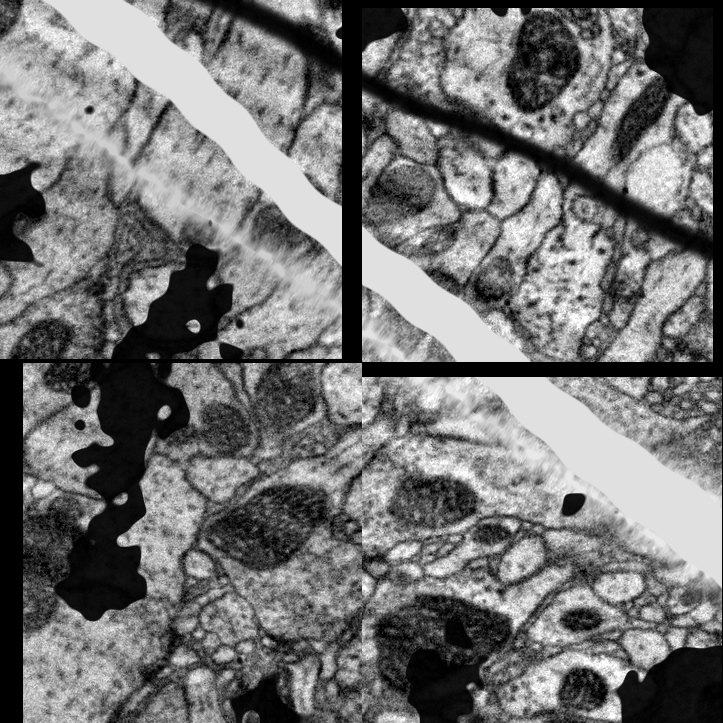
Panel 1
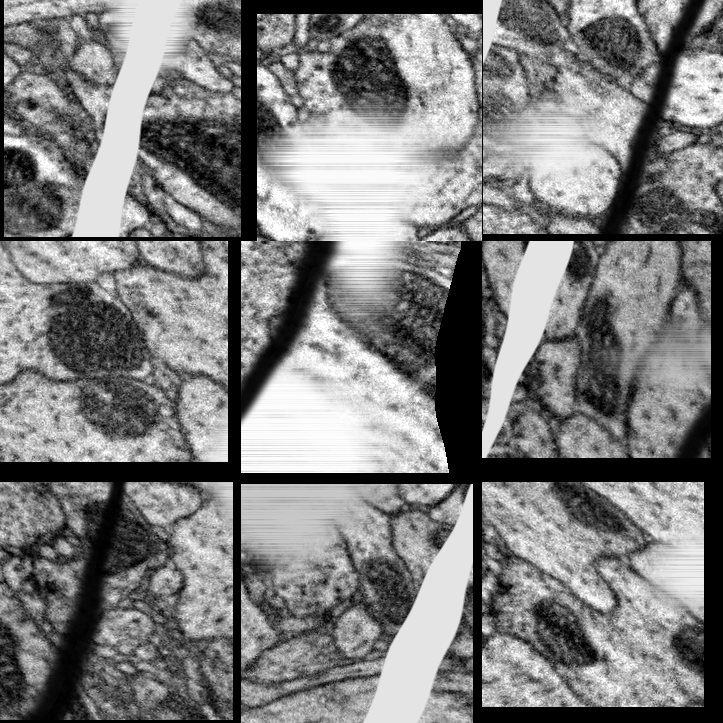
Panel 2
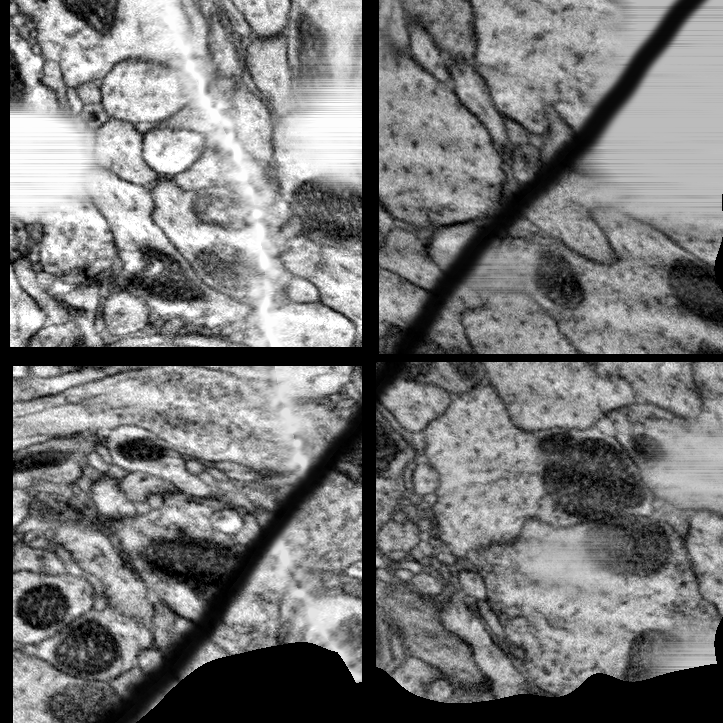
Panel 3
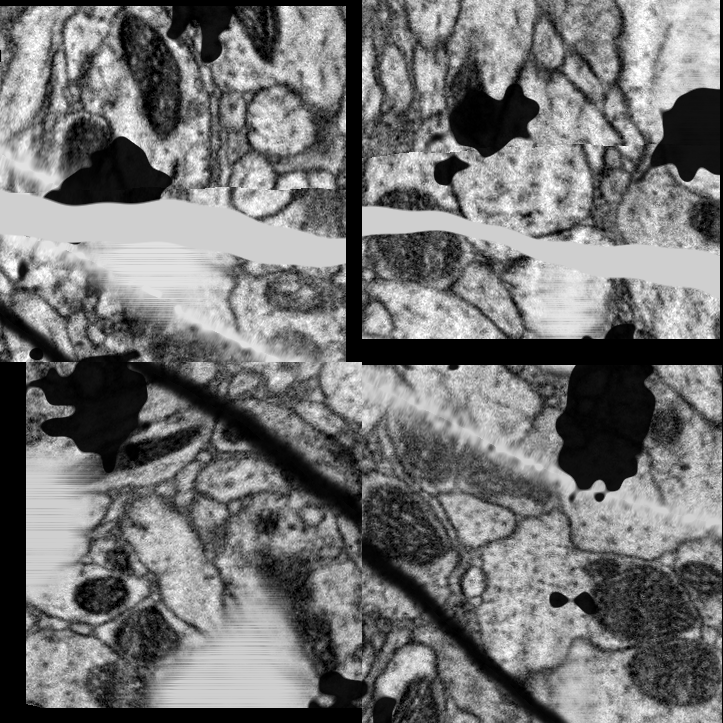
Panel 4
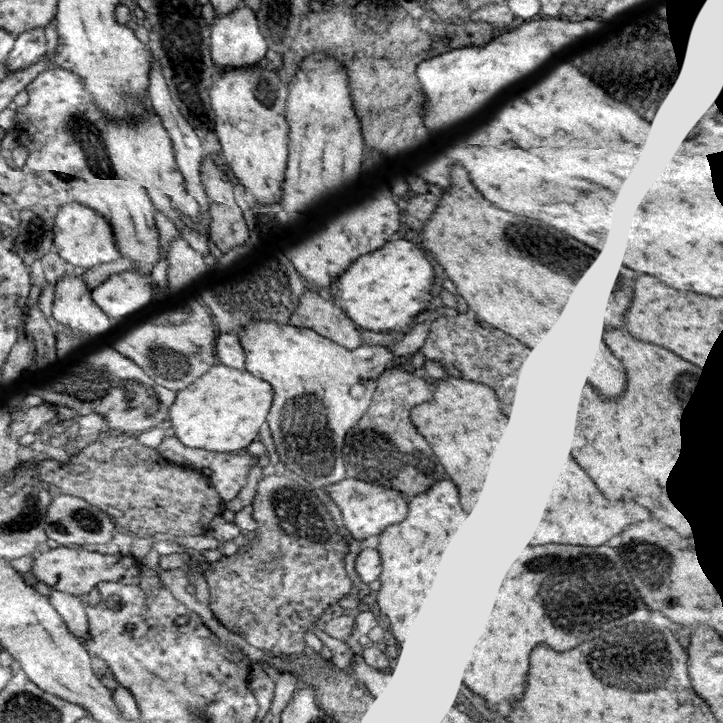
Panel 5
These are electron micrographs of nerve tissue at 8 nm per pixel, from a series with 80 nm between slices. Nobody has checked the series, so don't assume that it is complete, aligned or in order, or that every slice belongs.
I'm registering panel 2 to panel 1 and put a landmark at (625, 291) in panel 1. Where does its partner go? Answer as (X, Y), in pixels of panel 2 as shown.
(248, 563)

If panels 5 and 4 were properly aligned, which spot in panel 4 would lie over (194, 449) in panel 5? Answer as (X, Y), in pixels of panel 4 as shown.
(332, 421)

